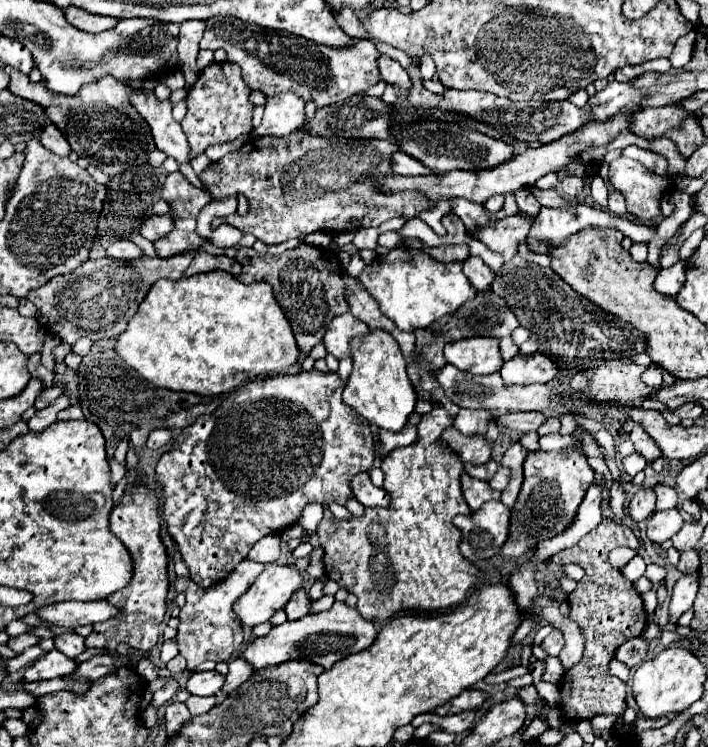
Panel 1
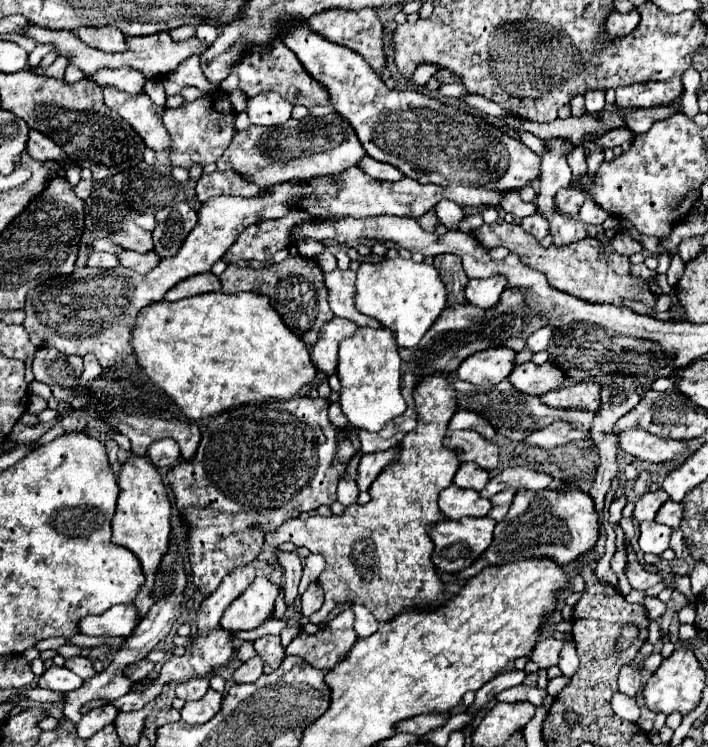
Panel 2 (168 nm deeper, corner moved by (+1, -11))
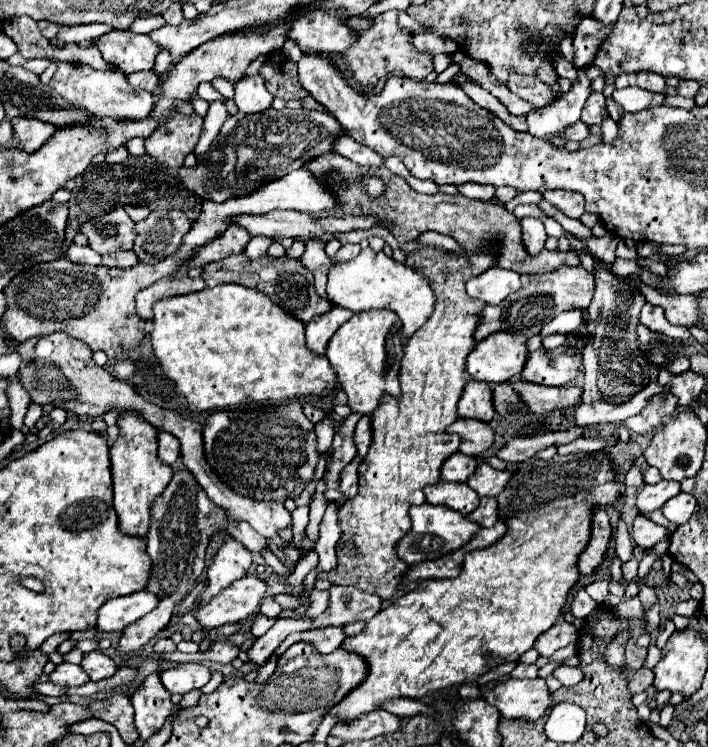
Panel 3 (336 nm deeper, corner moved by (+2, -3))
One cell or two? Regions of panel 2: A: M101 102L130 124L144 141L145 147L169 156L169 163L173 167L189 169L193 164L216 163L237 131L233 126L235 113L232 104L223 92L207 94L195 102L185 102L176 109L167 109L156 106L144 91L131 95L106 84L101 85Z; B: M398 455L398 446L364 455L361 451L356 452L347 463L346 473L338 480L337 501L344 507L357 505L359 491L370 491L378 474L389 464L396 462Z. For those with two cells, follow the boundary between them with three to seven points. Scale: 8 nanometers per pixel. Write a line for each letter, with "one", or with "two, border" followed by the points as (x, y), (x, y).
A: two, border (165, 108), (161, 115), (161, 122), (168, 134), (169, 155)
B: two, border (363, 455), (356, 469), (355, 483), (359, 490)

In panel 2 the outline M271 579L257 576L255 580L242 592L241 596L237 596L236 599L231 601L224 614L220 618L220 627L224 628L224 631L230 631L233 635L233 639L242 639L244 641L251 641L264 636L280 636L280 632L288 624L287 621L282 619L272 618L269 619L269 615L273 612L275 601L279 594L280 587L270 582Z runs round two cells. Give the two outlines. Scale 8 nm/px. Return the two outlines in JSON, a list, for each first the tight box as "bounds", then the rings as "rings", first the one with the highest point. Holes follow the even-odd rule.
[{"bounds":[220,577,280,633],"rings":[[[255,577],[241,596],[233,599],[226,608],[220,618],[220,627],[230,633],[253,630],[269,619],[280,589],[270,581],[265,577]]]},{"bounds":[233,619,288,643],"rings":[[[267,619],[261,625],[257,626],[253,630],[241,630],[237,632],[233,632],[233,639],[242,639],[244,641],[251,641],[254,643],[254,640],[258,640],[258,638],[263,638],[264,636],[280,636],[280,632],[286,627],[288,624],[287,621],[283,621],[282,619]]]}]

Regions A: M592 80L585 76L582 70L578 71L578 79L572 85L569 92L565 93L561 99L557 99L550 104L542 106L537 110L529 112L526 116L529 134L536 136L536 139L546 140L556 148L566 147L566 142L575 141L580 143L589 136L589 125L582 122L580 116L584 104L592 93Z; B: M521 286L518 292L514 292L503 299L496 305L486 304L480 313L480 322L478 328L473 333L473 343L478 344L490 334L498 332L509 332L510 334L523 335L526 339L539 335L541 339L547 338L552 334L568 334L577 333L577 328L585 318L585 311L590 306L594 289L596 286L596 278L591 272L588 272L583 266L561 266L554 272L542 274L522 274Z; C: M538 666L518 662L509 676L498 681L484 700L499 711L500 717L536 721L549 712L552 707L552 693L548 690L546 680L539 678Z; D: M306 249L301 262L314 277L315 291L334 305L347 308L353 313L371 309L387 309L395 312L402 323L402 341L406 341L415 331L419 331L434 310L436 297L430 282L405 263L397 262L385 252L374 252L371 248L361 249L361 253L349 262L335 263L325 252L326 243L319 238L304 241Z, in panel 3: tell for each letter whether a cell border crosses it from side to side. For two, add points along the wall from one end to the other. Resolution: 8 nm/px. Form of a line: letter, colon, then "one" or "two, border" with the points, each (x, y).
A: two, border (579, 119), (571, 123), (562, 133), (567, 141)
B: two, border (584, 312), (580, 308), (561, 311), (547, 321), (540, 328), (538, 334)
C: two, border (508, 676), (513, 678), (537, 677)
D: two, border (336, 265), (333, 265), (327, 271), (325, 291), (330, 299)

